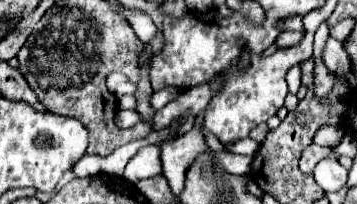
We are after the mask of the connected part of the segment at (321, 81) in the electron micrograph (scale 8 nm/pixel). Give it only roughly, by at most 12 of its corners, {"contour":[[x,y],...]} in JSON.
{"contour":[[316,60],[316,96],[324,98],[334,86],[334,74]]}

